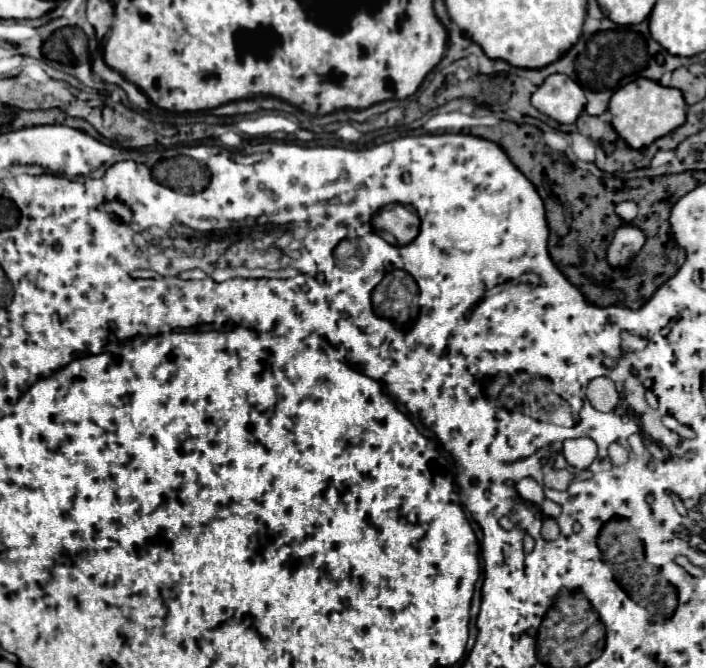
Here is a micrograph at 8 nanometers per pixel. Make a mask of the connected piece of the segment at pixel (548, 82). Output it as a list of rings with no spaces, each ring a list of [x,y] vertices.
[[[553,73],[537,87],[531,103],[559,123],[573,123],[585,107],[585,93],[577,81],[563,73]]]

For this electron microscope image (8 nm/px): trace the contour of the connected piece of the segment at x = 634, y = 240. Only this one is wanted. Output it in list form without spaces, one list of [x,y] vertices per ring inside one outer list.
[[[621,225],[615,229],[613,241],[607,255],[611,255],[611,265],[625,265],[643,247],[643,231],[633,225]]]

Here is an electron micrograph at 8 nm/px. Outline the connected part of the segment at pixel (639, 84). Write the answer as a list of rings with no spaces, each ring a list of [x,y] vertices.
[[[641,77],[613,93],[609,101],[609,113],[613,115],[613,129],[627,141],[627,145],[641,149],[685,123],[685,99],[679,89],[663,87],[657,81]]]

